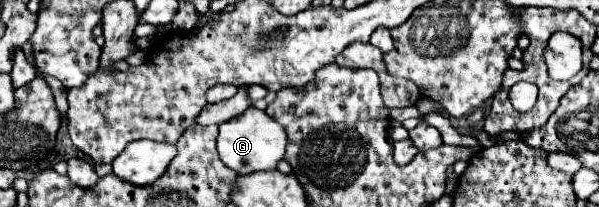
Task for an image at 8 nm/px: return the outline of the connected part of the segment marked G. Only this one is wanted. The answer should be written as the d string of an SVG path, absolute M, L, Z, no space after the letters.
M248 107L242 115L236 115L234 119L220 125L218 133L218 153L220 159L234 169L238 175L246 175L252 171L268 171L276 169L276 163L284 157L286 147L286 133L280 123L270 119L264 111L256 107Z

